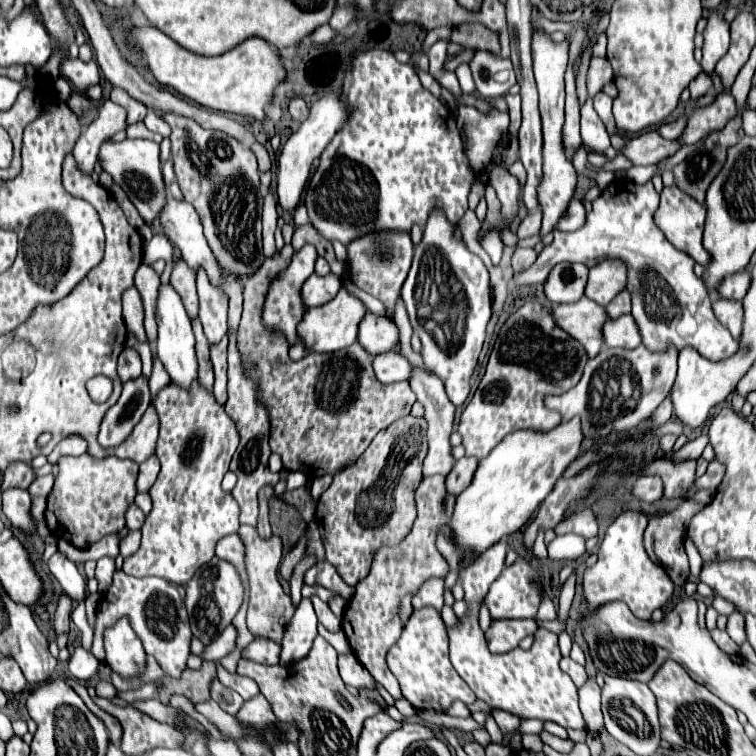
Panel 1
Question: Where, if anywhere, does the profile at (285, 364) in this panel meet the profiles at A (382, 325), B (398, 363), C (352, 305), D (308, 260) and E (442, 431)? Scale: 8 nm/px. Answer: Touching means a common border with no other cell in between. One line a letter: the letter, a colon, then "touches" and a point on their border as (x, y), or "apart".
A: touches (364, 349)
B: touches (379, 379)
C: touches (333, 351)
D: touches (264, 300)
E: touches (412, 390)

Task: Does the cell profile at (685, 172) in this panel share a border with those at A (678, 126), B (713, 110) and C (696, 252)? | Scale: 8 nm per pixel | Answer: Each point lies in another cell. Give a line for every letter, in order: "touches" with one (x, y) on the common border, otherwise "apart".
A: apart
B: touches (727, 122)
C: touches (689, 194)

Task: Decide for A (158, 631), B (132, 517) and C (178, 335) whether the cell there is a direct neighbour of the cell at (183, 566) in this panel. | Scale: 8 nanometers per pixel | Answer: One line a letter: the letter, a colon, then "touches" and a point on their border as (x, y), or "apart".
A: touches (152, 575)
B: touches (143, 522)
C: touches (182, 388)

